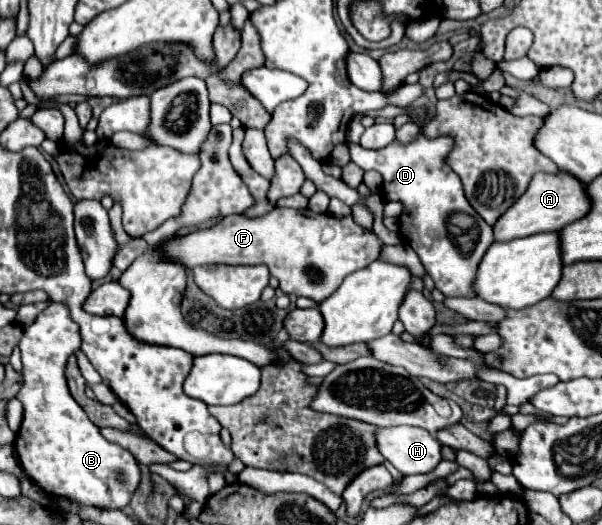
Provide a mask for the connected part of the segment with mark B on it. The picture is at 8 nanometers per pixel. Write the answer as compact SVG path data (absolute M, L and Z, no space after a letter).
M46 302L48 306L38 314L38 318L34 320L32 326L28 326L24 330L24 336L20 340L20 350L22 350L22 374L24 374L24 384L20 388L20 392L16 394L16 398L22 402L24 406L24 420L22 426L16 434L16 452L20 456L22 468L26 470L26 474L46 492L56 494L56 496L66 496L70 500L78 500L84 506L98 506L98 508L124 508L126 504L130 504L130 498L140 482L140 468L136 458L104 440L104 436L100 434L98 426L94 426L90 422L90 418L86 416L86 412L80 408L80 404L72 398L68 384L66 384L66 362L68 356L76 350L80 350L82 344L82 336L80 336L80 328L76 326L76 322L70 316L70 308L64 302Z

